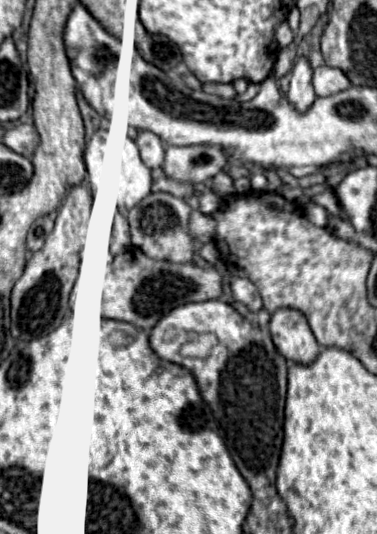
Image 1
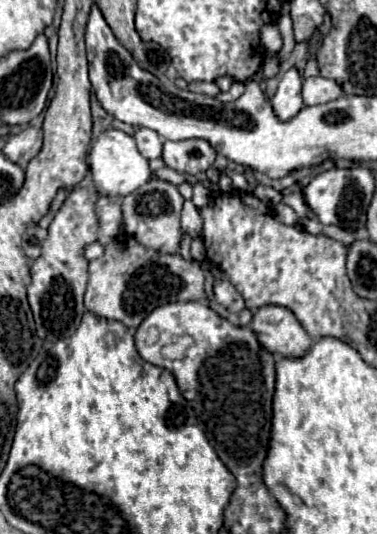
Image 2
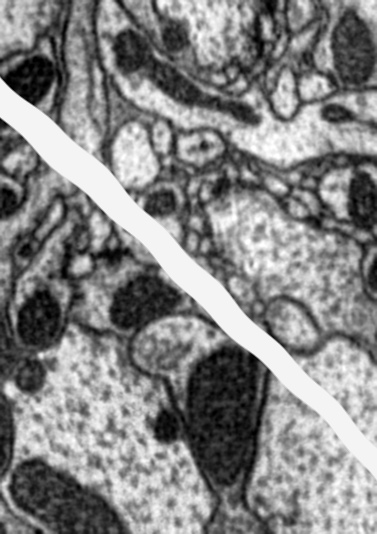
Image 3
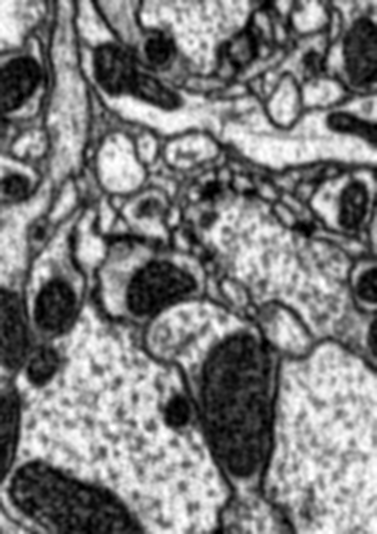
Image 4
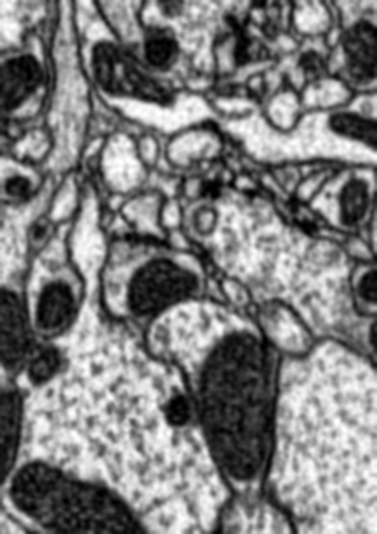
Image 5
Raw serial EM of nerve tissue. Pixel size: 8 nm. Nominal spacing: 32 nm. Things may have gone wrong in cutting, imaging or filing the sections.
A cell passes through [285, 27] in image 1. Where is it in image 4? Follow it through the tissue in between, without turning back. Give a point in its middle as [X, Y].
[262, 20]

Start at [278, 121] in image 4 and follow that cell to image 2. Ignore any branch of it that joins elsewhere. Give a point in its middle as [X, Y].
[287, 103]

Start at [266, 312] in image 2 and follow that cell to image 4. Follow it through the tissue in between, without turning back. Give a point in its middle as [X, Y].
[279, 326]

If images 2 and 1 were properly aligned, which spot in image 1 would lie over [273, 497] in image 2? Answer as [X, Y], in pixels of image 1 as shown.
[285, 505]

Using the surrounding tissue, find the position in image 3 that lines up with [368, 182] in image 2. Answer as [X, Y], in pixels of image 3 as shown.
[376, 180]

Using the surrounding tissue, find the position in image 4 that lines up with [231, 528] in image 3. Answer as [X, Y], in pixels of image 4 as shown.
[247, 516]

